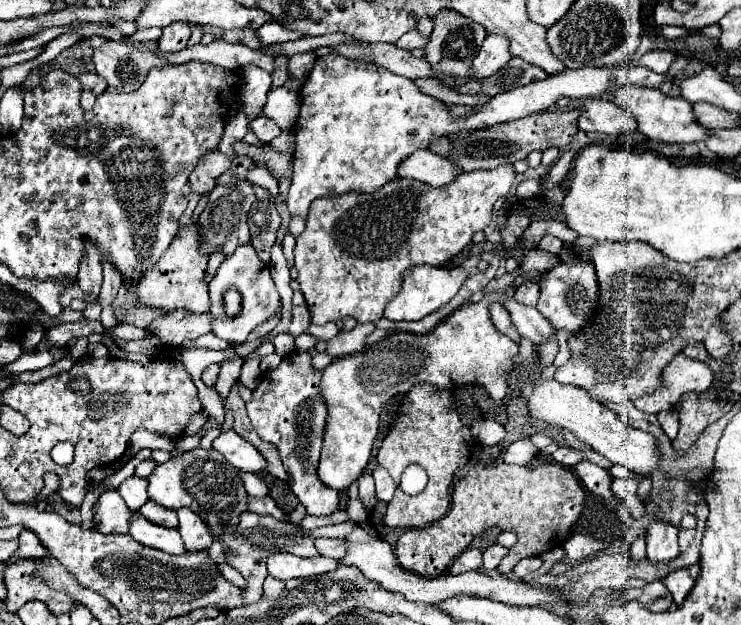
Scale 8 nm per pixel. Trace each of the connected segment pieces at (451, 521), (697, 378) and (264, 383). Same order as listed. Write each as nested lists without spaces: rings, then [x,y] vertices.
[[[544,463],[536,469],[520,465],[496,465],[474,467],[464,479],[460,479],[452,491],[452,503],[448,513],[436,523],[420,529],[406,531],[396,545],[396,557],[400,565],[422,577],[438,577],[452,561],[470,545],[470,541],[484,529],[500,525],[518,535],[516,545],[510,547],[508,557],[500,563],[502,573],[510,573],[514,565],[524,557],[542,555],[554,547],[562,547],[570,535],[572,525],[578,523],[584,503],[584,491],[572,471],[558,463]]]
[[[676,355],[664,371],[664,387],[652,395],[640,397],[634,405],[644,413],[660,413],[672,409],[684,393],[706,391],[712,385],[712,369],[686,355]]]
[[[292,353],[282,359],[282,363],[262,375],[258,389],[254,389],[252,401],[246,405],[250,411],[250,421],[256,433],[278,447],[284,469],[288,473],[288,483],[300,503],[306,507],[308,515],[326,517],[338,509],[338,493],[324,483],[320,483],[316,465],[322,449],[322,433],[326,423],[326,405],[320,397],[320,371],[312,369],[310,353]]]

